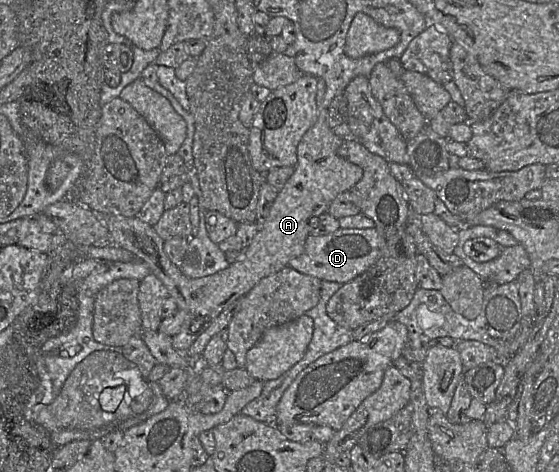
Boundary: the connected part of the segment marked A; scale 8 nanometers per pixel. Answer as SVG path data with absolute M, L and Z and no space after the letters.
M318 113L316 123L305 133L297 147L297 164L294 174L278 192L271 206L269 215L260 225L260 229L251 244L245 248L242 257L227 268L200 278L189 278L175 266L164 251L164 240L157 234L154 227L136 217L115 215L100 215L103 218L116 246L132 252L138 259L144 261L151 274L157 276L166 286L169 296L173 297L178 309L185 311L185 321L179 333L172 337L175 350L187 353L195 340L210 326L210 324L231 303L246 295L262 278L274 274L288 266L289 261L304 251L305 241L311 231L317 227L319 217L327 212L330 203L341 193L350 190L363 177L363 170L337 154L343 141L348 138L336 136L328 125L327 115Z

